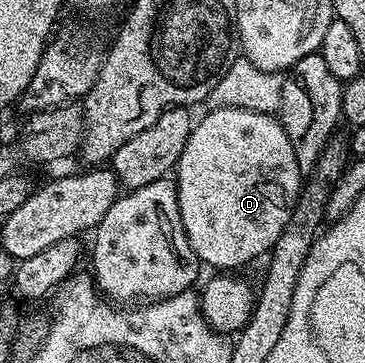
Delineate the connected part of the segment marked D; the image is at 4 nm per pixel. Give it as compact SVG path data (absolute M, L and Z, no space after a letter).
M216 108L207 111L206 114L207 116L199 124L197 121L193 125L188 142L184 146L184 154L180 154L178 159L176 187L180 218L188 234L188 242L203 265L211 264L214 270L238 270L234 268L242 268L245 264L252 263L257 256L265 257L273 248L276 238L280 238L280 230L288 226L288 218L292 214L295 202L298 201L298 193L304 183L304 173L298 169L294 147L284 130L281 119L275 118L271 113L258 113L252 109Z

